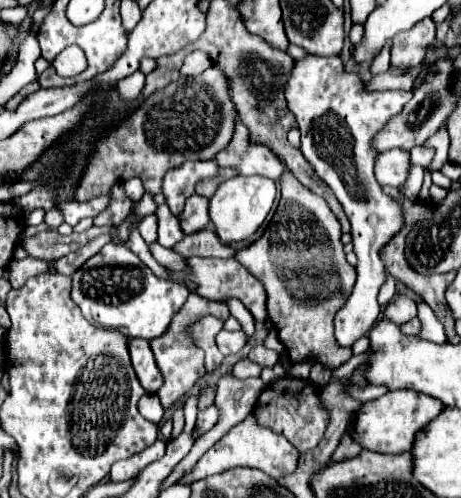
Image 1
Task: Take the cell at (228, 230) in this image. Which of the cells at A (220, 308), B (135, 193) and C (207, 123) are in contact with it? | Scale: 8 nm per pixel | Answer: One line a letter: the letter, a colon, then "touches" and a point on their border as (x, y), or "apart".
A: apart
B: apart
C: apart

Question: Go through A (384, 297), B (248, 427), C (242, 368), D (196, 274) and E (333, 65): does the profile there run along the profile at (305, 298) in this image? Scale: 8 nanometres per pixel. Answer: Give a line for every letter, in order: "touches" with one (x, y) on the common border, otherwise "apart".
A: apart
B: apart
C: apart
D: touches (258, 280)
E: touches (340, 308)

